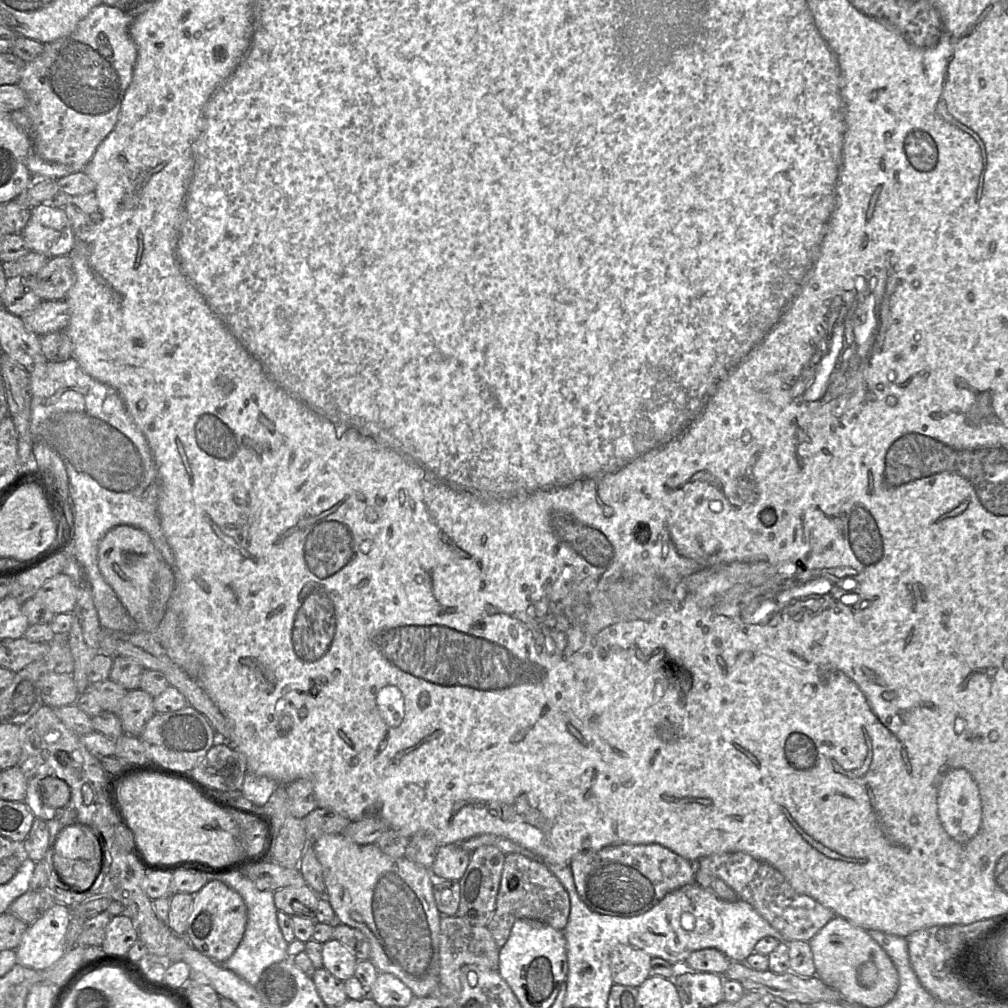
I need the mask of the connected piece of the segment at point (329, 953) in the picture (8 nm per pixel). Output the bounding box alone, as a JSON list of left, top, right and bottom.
[322,938,359,981]

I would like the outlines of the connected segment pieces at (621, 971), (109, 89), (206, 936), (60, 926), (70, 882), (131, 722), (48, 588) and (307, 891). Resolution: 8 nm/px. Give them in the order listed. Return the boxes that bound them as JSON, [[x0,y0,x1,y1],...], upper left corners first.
[[610,944,652,988],[18,3,138,172],[185,879,247,964],[15,901,70,970],[53,826,102,891],[116,689,155,737],[34,573,78,614],[273,885,319,919]]

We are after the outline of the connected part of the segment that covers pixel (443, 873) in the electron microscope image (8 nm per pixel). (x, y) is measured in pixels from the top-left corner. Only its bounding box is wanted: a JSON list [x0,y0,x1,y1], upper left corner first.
[430,844,470,880]

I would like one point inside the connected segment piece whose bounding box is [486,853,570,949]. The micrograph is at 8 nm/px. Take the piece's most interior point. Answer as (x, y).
(528, 889)

